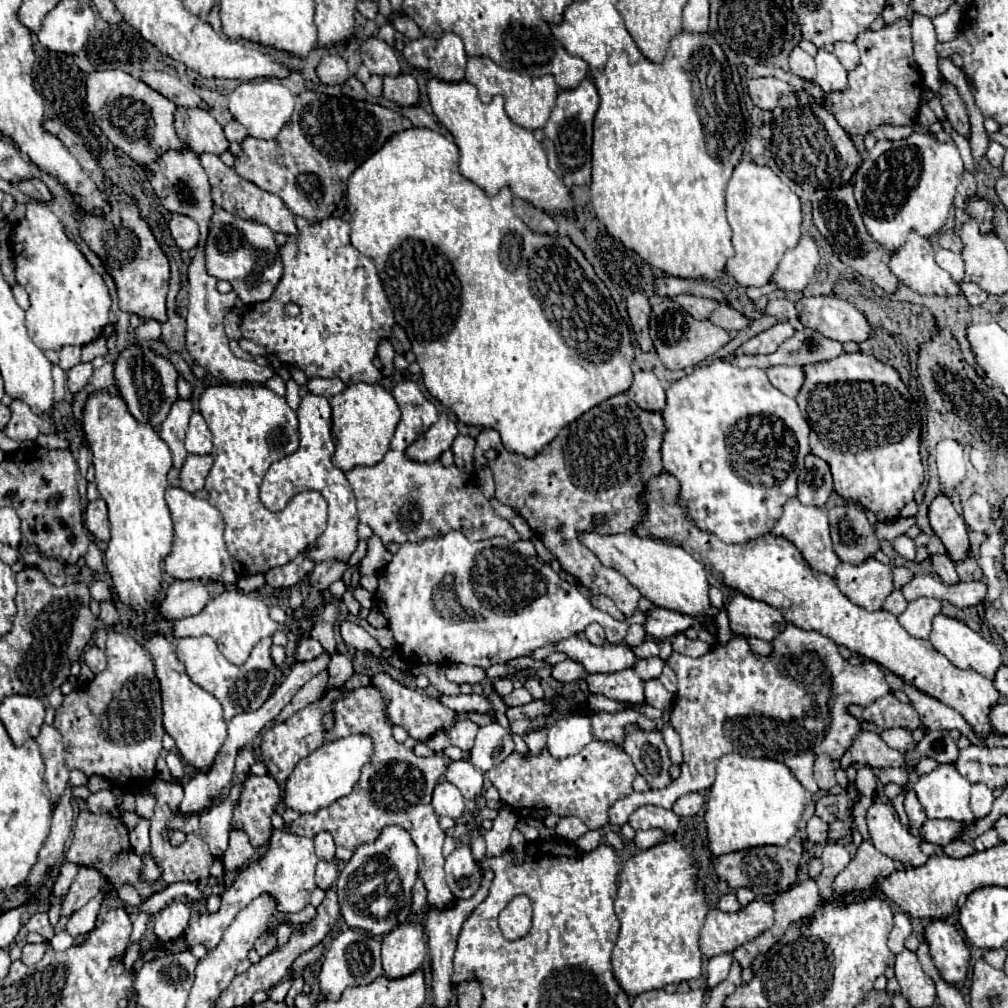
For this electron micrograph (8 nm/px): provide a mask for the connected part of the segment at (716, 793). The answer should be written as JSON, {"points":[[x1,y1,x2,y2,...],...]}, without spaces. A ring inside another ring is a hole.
{"points":[[728,753,720,759,716,781,708,789,706,833,714,857,762,845,786,845,798,831,806,791,784,763]]}

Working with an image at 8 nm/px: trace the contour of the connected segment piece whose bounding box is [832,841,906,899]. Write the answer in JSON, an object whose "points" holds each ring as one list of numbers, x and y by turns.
{"points":[[862,841,862,845,858,847,848,867,836,877,832,885,834,889,832,899,848,895,852,891,870,889,874,879,888,877,892,871,898,871,898,869,906,869,906,865,902,865,900,861,892,861,884,853,876,851,870,841]]}

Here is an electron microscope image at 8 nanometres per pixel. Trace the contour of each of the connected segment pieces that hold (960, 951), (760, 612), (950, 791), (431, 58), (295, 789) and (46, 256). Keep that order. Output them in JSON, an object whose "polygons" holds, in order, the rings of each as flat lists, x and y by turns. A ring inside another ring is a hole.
{"polygons":[[[932,919,924,927,924,937,942,979,960,987,966,979,970,953,958,929,944,919]],[[738,593,728,603,726,611,730,617,730,629,736,635,772,641,786,627,786,619,776,607,772,607,764,601,746,597,742,593]],[[940,765,922,775,914,785,916,797,932,819,974,821,970,811,970,783,954,765]],[[446,33,440,39,418,37,410,41,404,51,404,59,422,71,432,73,440,81,462,81,466,69,466,51,458,35]],[[350,735,332,743,322,745,308,757,300,759,292,775,284,783,282,801,288,809,298,813,314,813,332,805,336,799,348,795,356,785,362,767,372,759,372,741,366,735]],[[30,201,26,205,26,217,16,223,16,237,12,243,14,263,16,263,16,281,26,289,30,295,30,307,26,311,26,327,30,339,40,349,54,349,60,351,66,345,86,345,100,337,102,329,110,323,110,293,100,273,88,263,82,255,80,247,66,237,66,231,60,219,48,209,46,203]]]}

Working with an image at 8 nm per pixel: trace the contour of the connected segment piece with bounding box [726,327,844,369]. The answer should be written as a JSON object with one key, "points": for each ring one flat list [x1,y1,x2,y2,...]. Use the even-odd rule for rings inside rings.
{"points":[[802,329,796,331,794,337,786,339,774,353,768,355,730,355,726,361,730,361,736,367,760,367,768,369,774,365,808,365,818,361,830,361,844,353,844,347,840,341,832,341,824,337,818,331]]}

